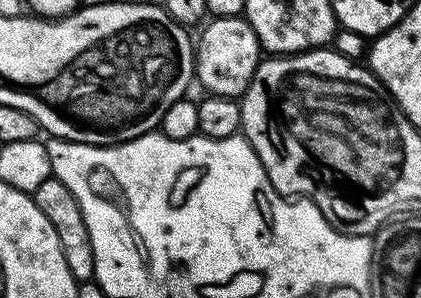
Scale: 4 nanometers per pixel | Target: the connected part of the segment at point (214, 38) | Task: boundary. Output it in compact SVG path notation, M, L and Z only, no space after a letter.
M244 16L213 17L210 25L195 41L195 81L214 97L240 99L255 75L257 65L263 60L263 50L255 31L251 31Z

